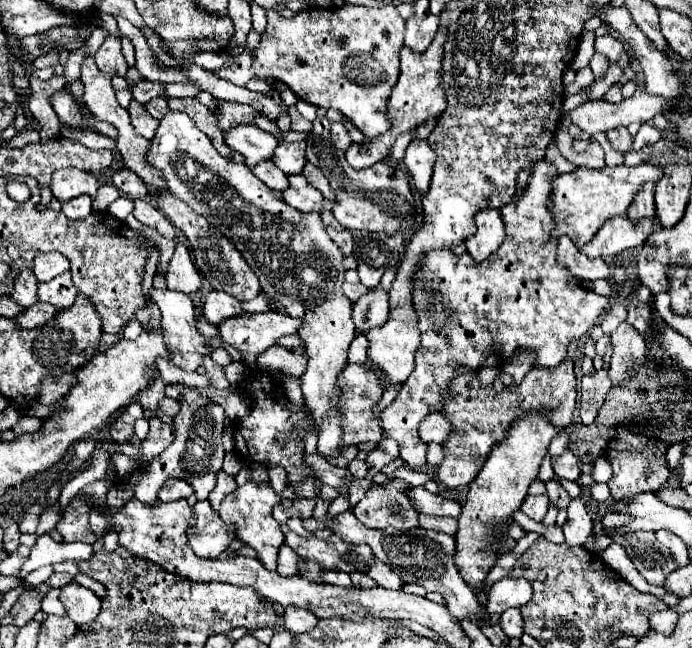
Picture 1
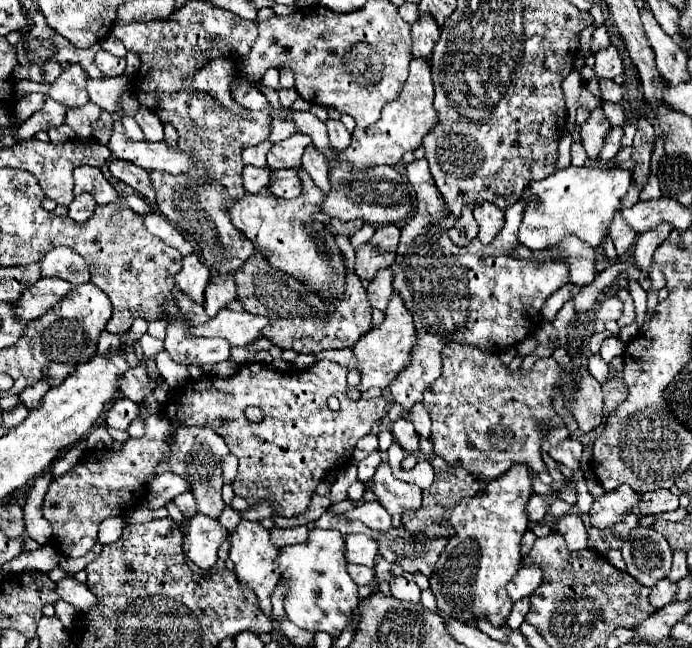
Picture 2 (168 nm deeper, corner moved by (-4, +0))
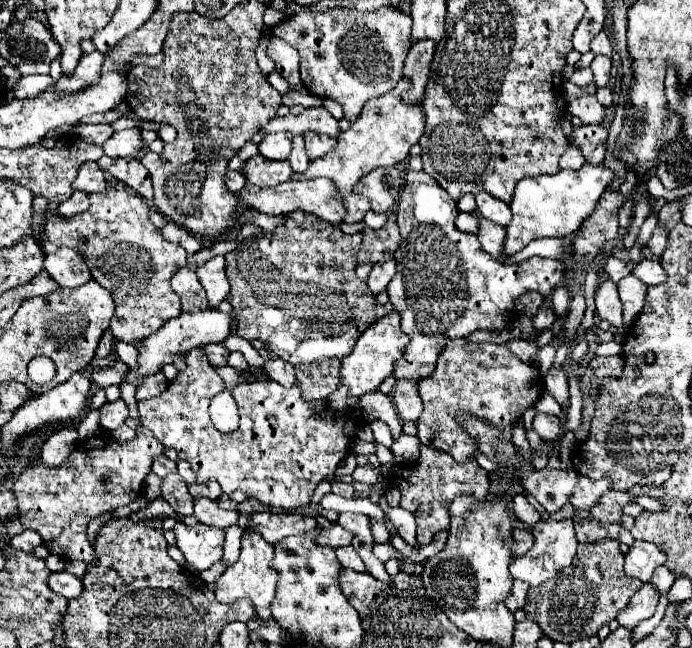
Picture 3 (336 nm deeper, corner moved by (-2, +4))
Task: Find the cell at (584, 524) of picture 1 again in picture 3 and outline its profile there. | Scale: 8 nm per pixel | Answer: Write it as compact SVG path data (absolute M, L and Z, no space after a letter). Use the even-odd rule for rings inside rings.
M545 520L545 522L537 522L533 526L533 538L535 538L535 546L525 554L525 556L517 556L513 558L509 570L511 576L517 580L527 582L529 586L539 586L545 580L553 578L561 568L571 566L575 552L577 552L577 538L575 538L575 530L573 530L573 520Z

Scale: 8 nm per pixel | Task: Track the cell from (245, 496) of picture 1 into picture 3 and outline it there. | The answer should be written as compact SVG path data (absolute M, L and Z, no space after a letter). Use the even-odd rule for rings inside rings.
M245 528L243 538L241 538L241 554L239 560L229 566L221 578L217 580L217 588L215 588L215 596L219 602L235 602L239 598L249 598L257 610L257 616L261 620L271 620L271 602L275 596L275 584L279 574L275 574L275 570L271 570L271 558L273 558L273 546L269 542L263 540L263 536L255 530Z

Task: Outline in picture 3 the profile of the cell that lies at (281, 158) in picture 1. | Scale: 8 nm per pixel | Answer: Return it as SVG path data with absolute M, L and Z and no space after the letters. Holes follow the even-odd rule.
M275 132L275 134L267 134L257 146L259 146L259 154L269 158L269 160L287 160L289 152L291 152L291 134L289 132Z

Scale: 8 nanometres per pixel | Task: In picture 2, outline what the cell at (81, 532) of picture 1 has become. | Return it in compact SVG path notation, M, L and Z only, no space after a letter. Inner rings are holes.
M155 414L155 416L147 418L147 434L143 438L129 438L127 442L123 442L119 454L113 448L109 448L109 450L91 448L79 458L79 462L67 474L63 474L51 482L47 496L43 500L43 516L51 522L51 528L53 528L51 544L59 554L71 556L71 558L85 556L95 546L97 528L107 516L123 516L125 512L129 512L145 502L147 486L149 486L151 476L155 474L157 464L167 462L171 456L169 444L165 444L167 430L169 430L169 420L161 414Z

